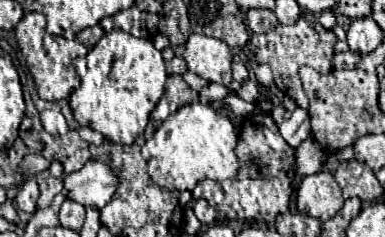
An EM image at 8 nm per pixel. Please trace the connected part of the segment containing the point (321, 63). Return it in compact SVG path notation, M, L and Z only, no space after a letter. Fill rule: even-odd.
M299 17L297 23L293 23L293 25L277 25L263 35L253 35L251 37L251 53L253 53L257 63L267 63L273 69L275 85L285 95L289 95L299 107L307 109L309 101L307 101L307 95L305 95L301 79L299 79L299 69L303 65L309 65L315 71L329 73L331 71L331 59L335 55L335 49L333 49L335 43L337 43L337 37L333 31L317 33L303 17Z

